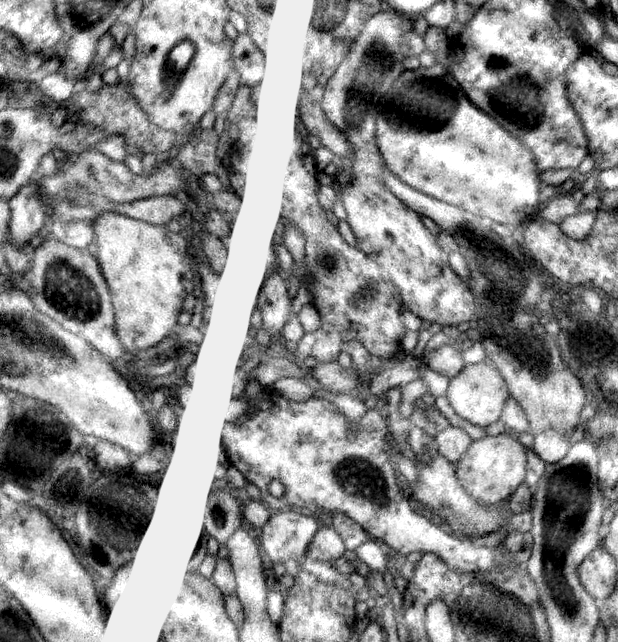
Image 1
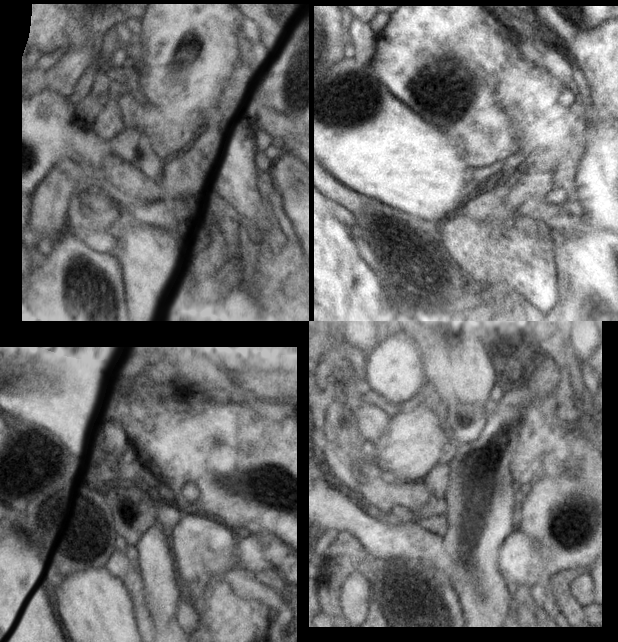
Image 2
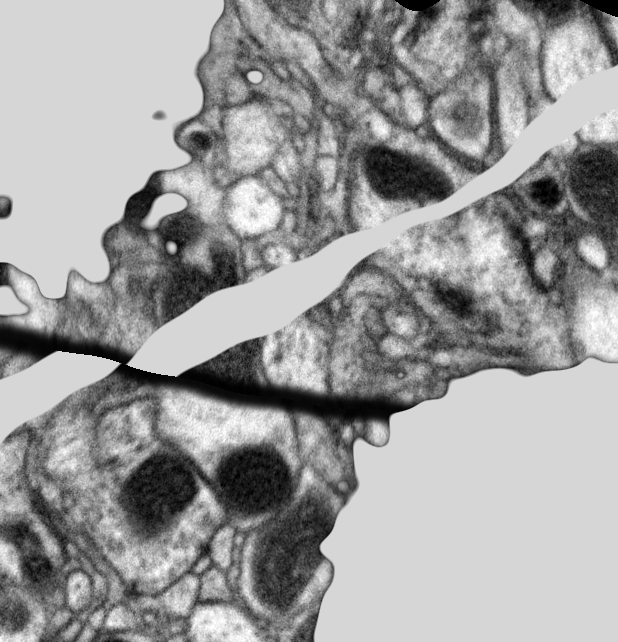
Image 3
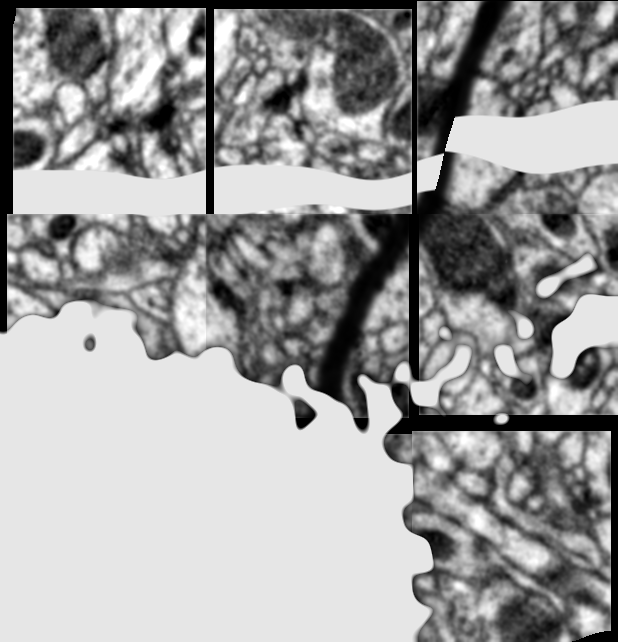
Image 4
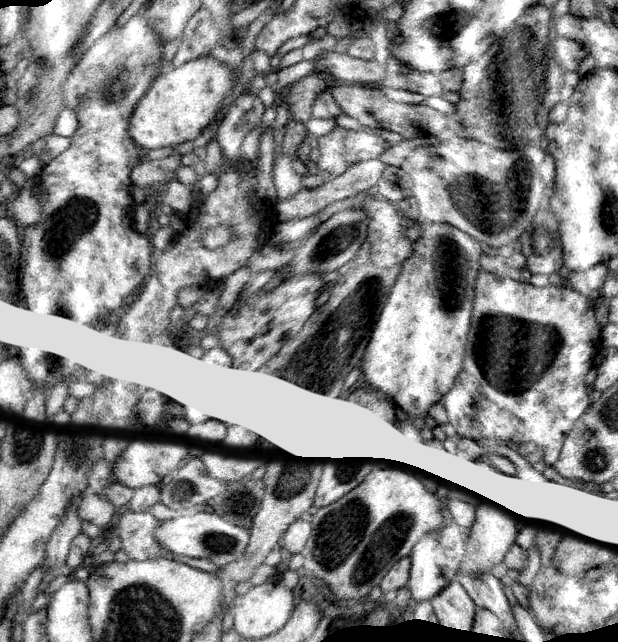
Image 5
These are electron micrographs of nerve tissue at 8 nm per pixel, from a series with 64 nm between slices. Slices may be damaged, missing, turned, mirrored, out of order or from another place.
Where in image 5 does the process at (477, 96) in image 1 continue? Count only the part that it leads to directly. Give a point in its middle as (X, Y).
(525, 352)

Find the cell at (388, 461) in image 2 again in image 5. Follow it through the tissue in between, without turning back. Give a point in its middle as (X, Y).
(150, 456)

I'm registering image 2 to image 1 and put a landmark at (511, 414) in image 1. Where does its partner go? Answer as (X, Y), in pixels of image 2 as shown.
(424, 392)

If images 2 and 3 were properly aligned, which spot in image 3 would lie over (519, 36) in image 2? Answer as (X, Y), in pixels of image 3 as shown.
(82, 531)

